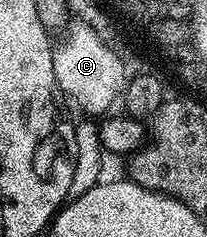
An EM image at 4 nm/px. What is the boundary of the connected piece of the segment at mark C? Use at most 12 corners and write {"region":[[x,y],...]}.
{"region":[[89,24],[54,43],[55,85],[106,115],[129,79]]}

